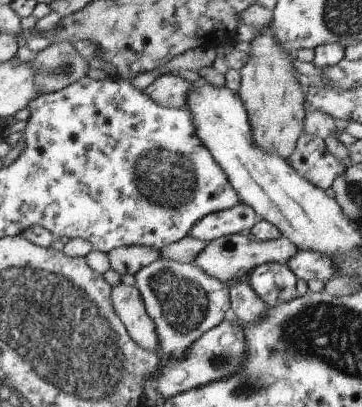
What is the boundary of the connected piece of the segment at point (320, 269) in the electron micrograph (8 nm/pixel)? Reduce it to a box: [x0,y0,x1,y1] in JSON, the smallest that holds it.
[286,249,336,282]

